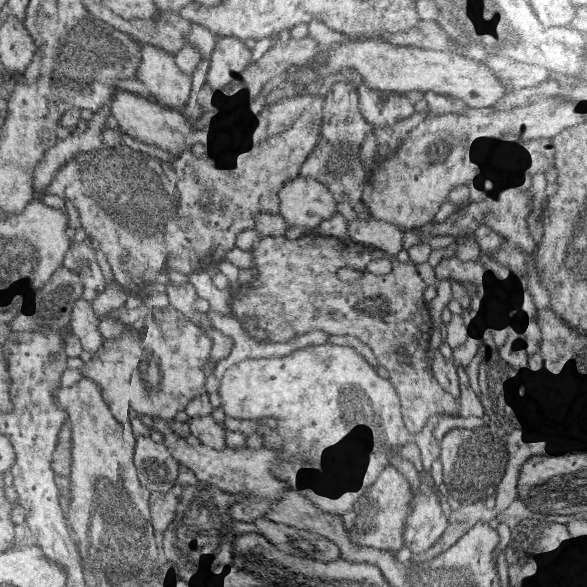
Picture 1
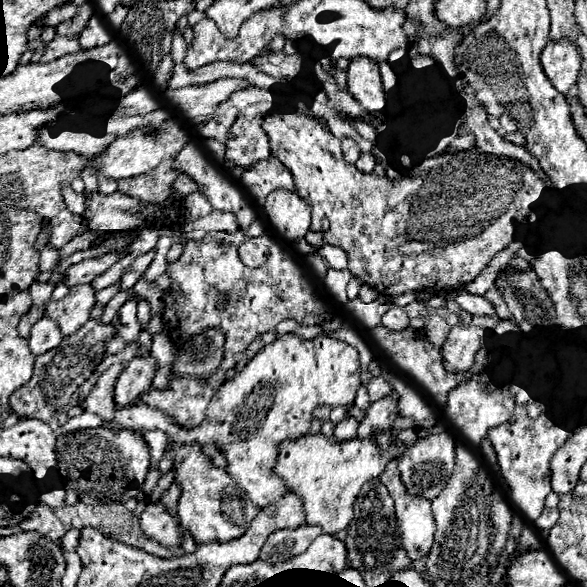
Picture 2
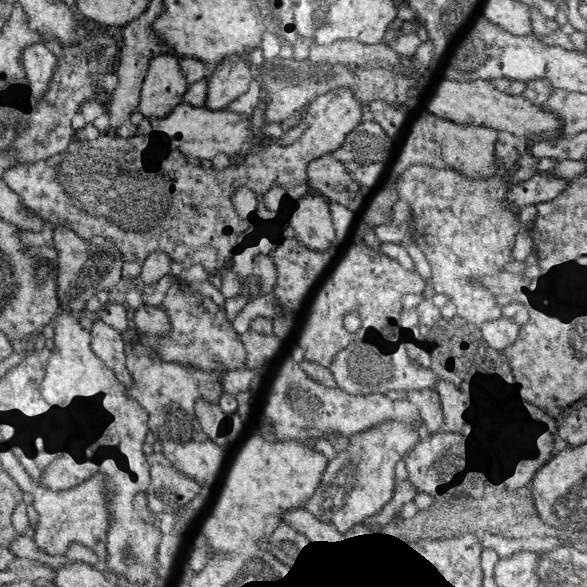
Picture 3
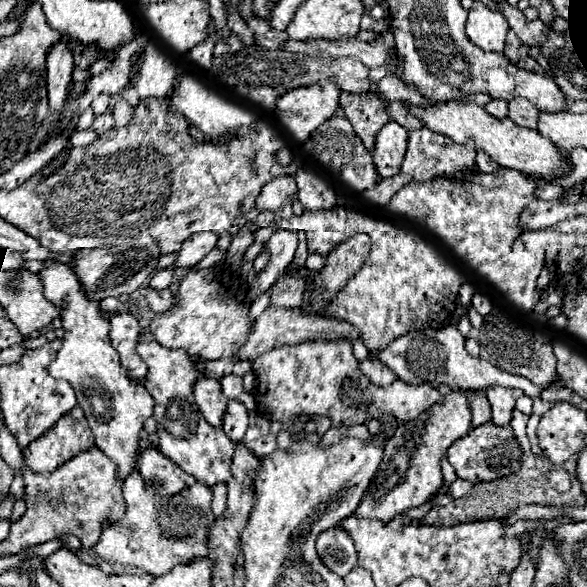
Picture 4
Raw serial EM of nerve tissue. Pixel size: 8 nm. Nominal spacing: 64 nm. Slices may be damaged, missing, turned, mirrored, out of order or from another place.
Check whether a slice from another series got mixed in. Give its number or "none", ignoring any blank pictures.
none

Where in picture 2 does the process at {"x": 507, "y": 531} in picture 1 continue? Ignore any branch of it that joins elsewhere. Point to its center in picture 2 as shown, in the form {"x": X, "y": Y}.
{"x": 73, "y": 568}

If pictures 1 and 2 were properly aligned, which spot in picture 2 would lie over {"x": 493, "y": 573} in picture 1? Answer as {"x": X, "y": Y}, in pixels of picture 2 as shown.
{"x": 75, "y": 583}

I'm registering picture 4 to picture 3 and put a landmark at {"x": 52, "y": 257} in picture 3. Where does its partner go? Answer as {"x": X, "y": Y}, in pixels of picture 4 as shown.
{"x": 71, "y": 267}

